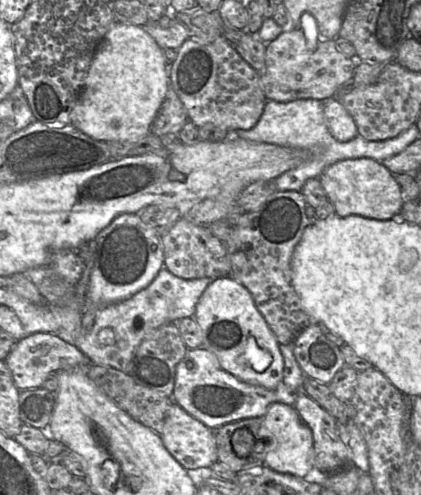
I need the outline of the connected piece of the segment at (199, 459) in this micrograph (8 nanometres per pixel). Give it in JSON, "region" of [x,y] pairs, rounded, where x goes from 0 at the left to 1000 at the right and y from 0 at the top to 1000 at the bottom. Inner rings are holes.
{"region":[[[413,810],[380,877],[392,905],[442,949],[499,945],[518,931],[508,873]]]}

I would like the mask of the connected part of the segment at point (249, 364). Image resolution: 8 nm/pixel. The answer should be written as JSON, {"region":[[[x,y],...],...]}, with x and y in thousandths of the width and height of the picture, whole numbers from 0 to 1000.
{"region":[[[551,558],[508,564],[494,576],[468,612],[461,644],[482,677],[477,701],[511,717],[532,749],[639,788],[672,772],[665,695],[613,628],[596,592]]]}

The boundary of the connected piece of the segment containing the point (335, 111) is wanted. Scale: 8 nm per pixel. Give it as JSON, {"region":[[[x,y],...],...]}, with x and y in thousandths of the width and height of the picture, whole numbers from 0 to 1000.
{"region":[[[803,198],[770,208],[770,234],[786,273],[805,287],[824,287],[850,273],[846,248]]]}

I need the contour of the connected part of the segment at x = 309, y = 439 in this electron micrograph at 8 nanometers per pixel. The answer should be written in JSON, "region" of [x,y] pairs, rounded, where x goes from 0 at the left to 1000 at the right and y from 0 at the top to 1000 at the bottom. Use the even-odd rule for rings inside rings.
{"region":[[[646,814],[622,844],[639,873],[639,911],[629,921],[629,939],[670,956],[724,966],[743,947],[743,877],[694,818]]]}

